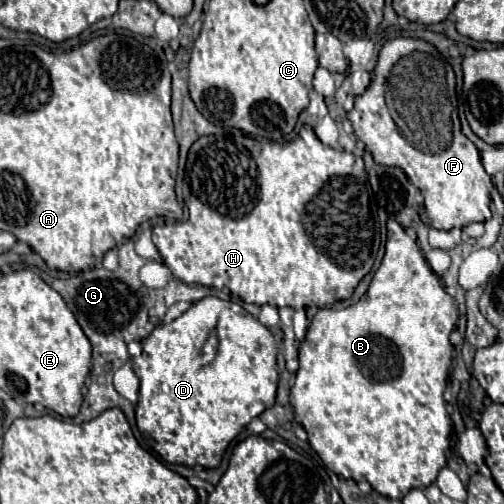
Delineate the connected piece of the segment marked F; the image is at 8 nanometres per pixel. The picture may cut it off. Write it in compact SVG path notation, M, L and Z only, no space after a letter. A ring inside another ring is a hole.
M393 38L381 48L379 62L373 70L373 80L369 88L361 96L355 98L355 106L349 112L349 120L353 124L355 136L373 154L375 162L401 168L409 181L421 190L425 198L427 218L431 226L437 230L465 228L473 222L485 222L491 218L489 204L491 204L493 182L481 164L477 146L461 132L459 110L457 110L457 100L455 100L455 86L457 86L455 72L451 64L441 56L441 52L433 44L421 38Z

